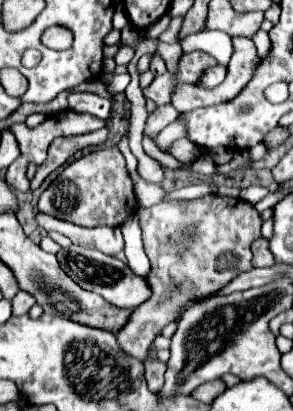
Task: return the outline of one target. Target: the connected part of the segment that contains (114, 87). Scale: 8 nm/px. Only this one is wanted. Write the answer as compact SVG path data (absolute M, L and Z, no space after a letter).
M120 74L120 76L112 76L110 80L108 80L108 84L106 84L106 90L116 98L118 94L122 94L124 90L126 90L126 86L128 86L128 82L130 82L130 76L128 74Z

